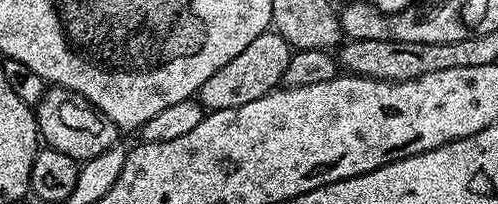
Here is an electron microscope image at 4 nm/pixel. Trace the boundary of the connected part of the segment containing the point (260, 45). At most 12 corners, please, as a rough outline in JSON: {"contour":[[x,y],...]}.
{"contour":[[268,30],[196,94],[219,112],[281,85],[291,51]]}

